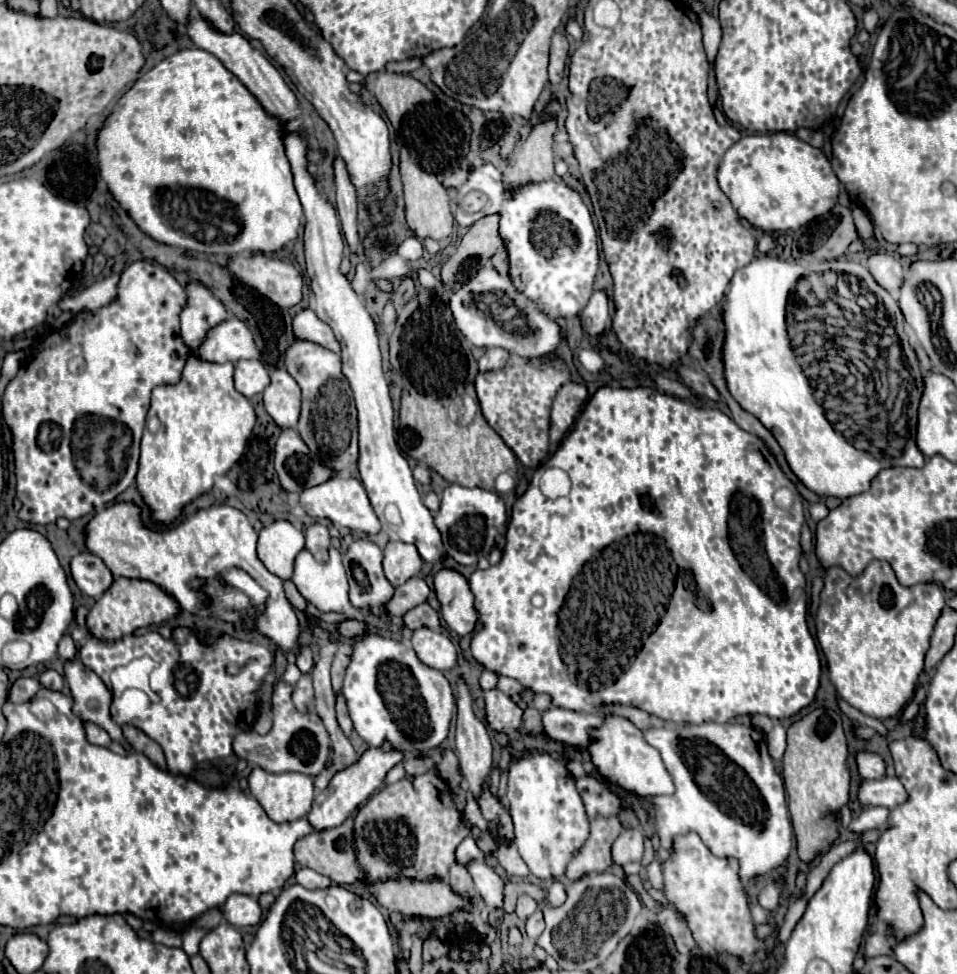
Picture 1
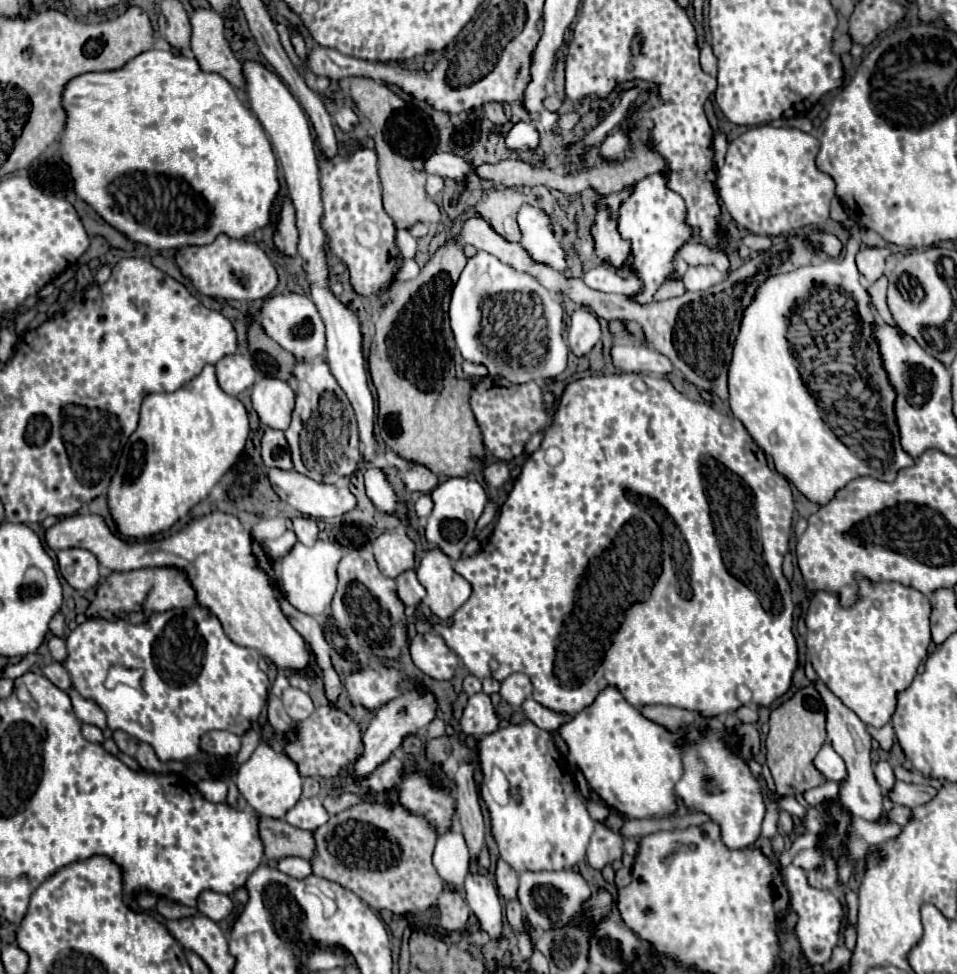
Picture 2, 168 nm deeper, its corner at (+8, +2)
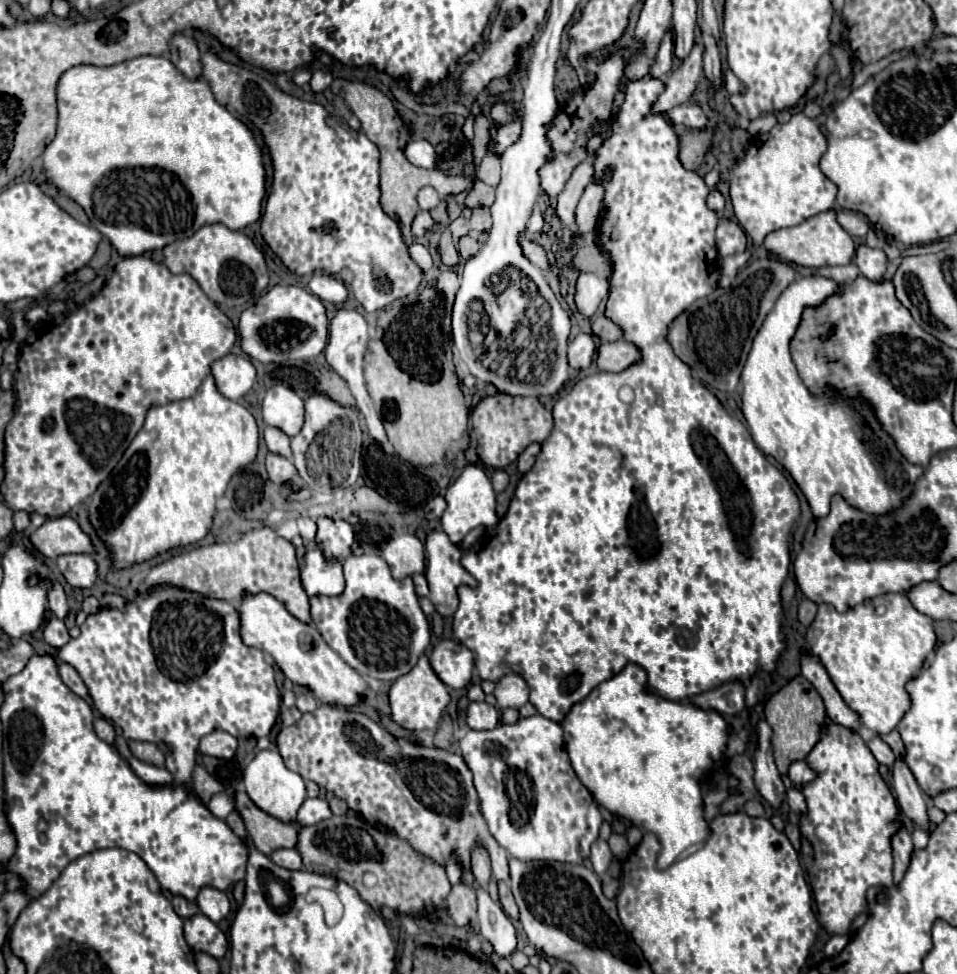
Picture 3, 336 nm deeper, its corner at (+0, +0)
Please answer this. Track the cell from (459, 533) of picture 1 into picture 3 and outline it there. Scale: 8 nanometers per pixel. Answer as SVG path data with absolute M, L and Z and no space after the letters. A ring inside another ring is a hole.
M467 465L461 471L461 475L455 479L455 483L447 487L445 499L447 499L447 509L441 517L441 527L453 543L463 541L463 537L479 525L497 525L497 521L499 521L499 517L495 513L495 491L493 491L491 481L485 475L485 471L477 465Z

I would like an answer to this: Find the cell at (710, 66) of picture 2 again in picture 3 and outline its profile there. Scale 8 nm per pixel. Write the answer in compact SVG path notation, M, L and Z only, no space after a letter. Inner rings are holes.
M727 71L727 73L725 73L725 89L727 89L731 95L739 95L739 93L745 91L743 83L735 77L733 71Z

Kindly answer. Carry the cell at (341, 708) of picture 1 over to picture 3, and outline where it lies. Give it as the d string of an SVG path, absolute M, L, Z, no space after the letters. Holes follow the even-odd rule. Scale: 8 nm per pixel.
M253 529L243 533L237 541L231 543L213 543L203 545L191 551L185 551L161 565L153 567L147 579L141 583L137 593L147 593L153 585L177 585L189 591L197 591L205 597L225 599L231 603L239 603L245 595L255 593L269 593L277 601L281 601L291 615L297 619L311 623L309 615L309 597L301 587L301 567L295 557L293 545L279 537L273 529Z

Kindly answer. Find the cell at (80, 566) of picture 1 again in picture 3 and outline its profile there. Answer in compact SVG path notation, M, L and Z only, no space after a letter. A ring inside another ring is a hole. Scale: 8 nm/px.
M61 555L57 567L71 587L87 589L97 579L97 565L91 555Z

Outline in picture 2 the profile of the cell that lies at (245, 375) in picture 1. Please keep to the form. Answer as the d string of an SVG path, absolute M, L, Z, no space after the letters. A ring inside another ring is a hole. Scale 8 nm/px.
M241 353L223 357L221 361L217 361L215 369L217 369L217 381L221 389L233 397L245 391L247 387L251 387L255 381L253 363Z

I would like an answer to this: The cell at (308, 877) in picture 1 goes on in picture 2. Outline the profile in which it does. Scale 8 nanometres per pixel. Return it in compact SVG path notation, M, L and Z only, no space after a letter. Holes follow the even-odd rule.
M285 857L285 859L281 859L277 869L281 873L289 875L289 877L295 877L295 879L305 879L305 877L313 875L311 863L305 861L305 859L299 859L299 857Z

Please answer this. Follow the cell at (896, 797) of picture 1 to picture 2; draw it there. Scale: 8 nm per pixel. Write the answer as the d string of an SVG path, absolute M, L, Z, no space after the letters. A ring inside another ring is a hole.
M895 781L893 789L889 789L887 797L889 797L895 805L915 807L915 805L927 803L935 793L937 793L937 789L933 789L933 787L913 785L913 783L909 783L909 785L907 785L905 781Z

